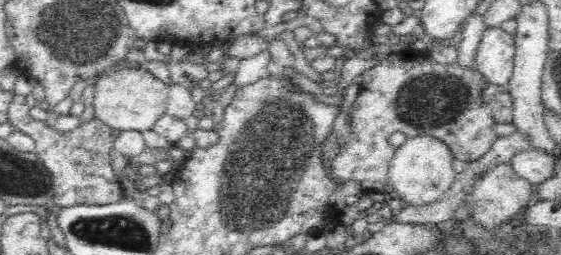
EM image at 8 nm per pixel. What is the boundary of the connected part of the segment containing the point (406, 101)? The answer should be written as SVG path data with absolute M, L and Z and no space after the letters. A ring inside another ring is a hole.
M416 45L406 51L390 54L373 69L364 71L362 77L363 80L359 83L361 90L350 111L354 128L349 135L349 141L344 143L327 168L330 179L337 185L351 180L365 192L393 196L394 188L389 182L388 169L396 148L389 144L389 137L397 131L405 133L407 137L432 135L449 146L455 159L466 162L476 162L482 158L497 141L497 134L493 130L496 121L491 116L488 104L481 100L481 92L487 85L478 70L465 70L457 62L443 66L425 55L423 45Z

